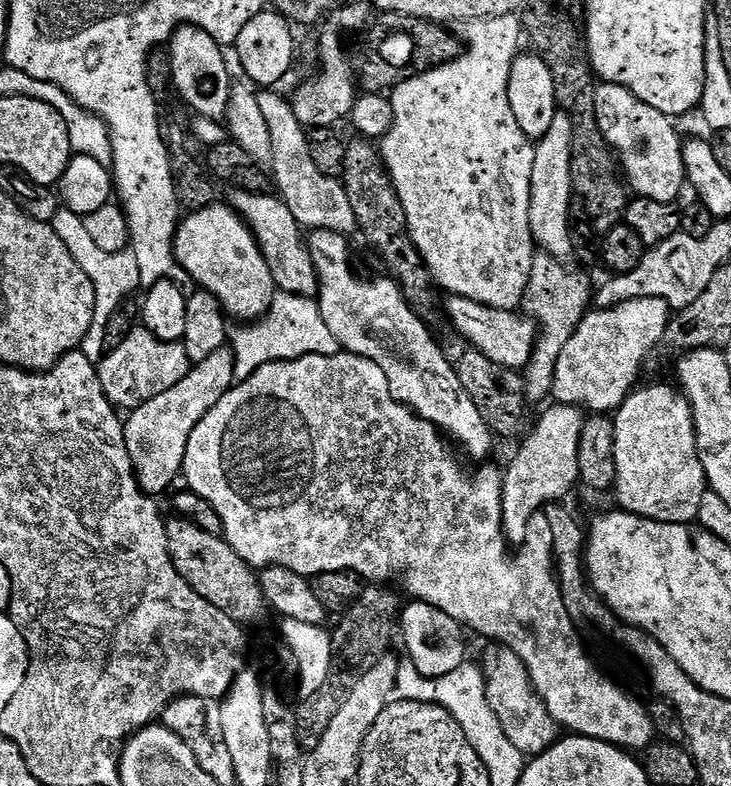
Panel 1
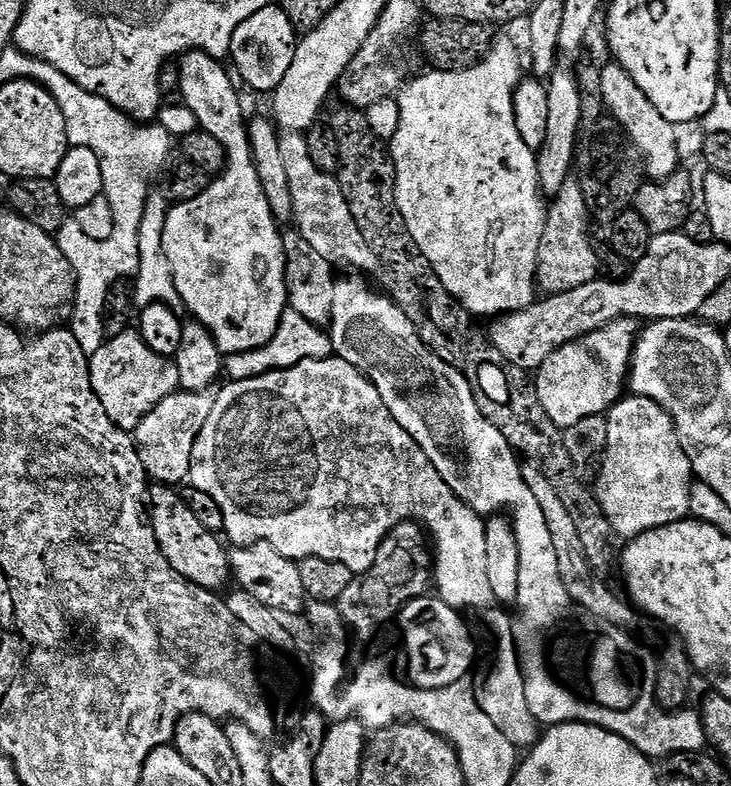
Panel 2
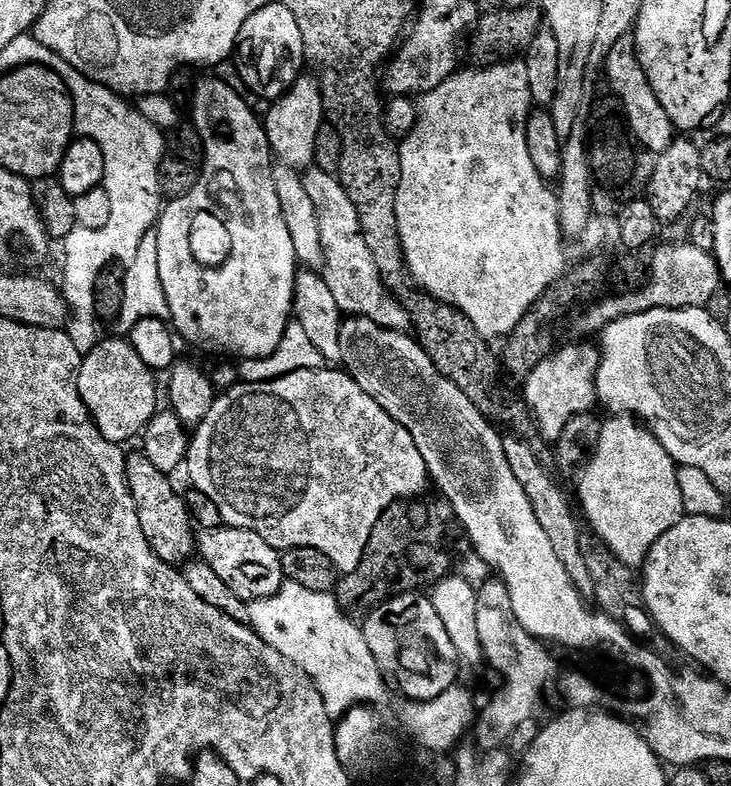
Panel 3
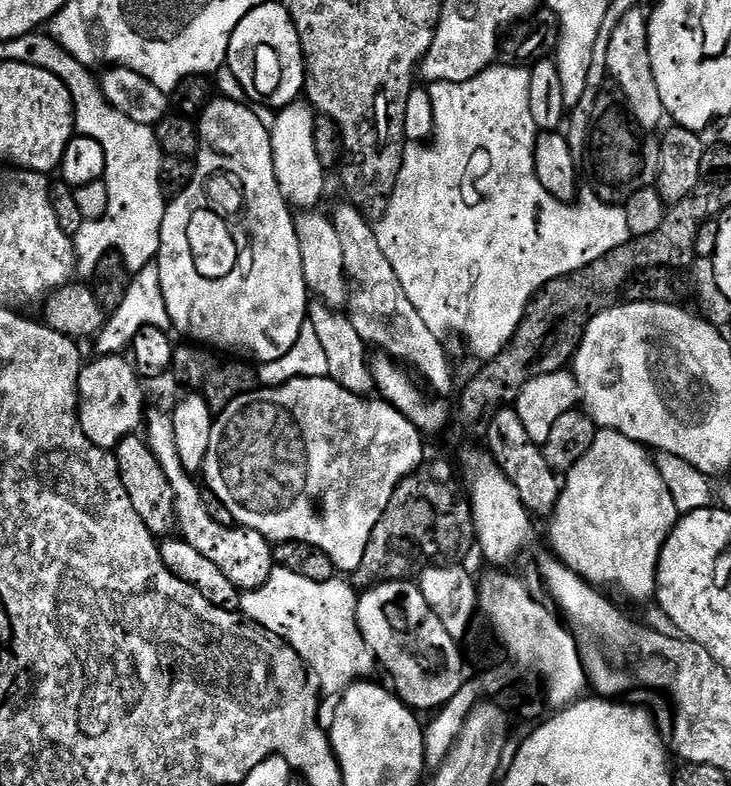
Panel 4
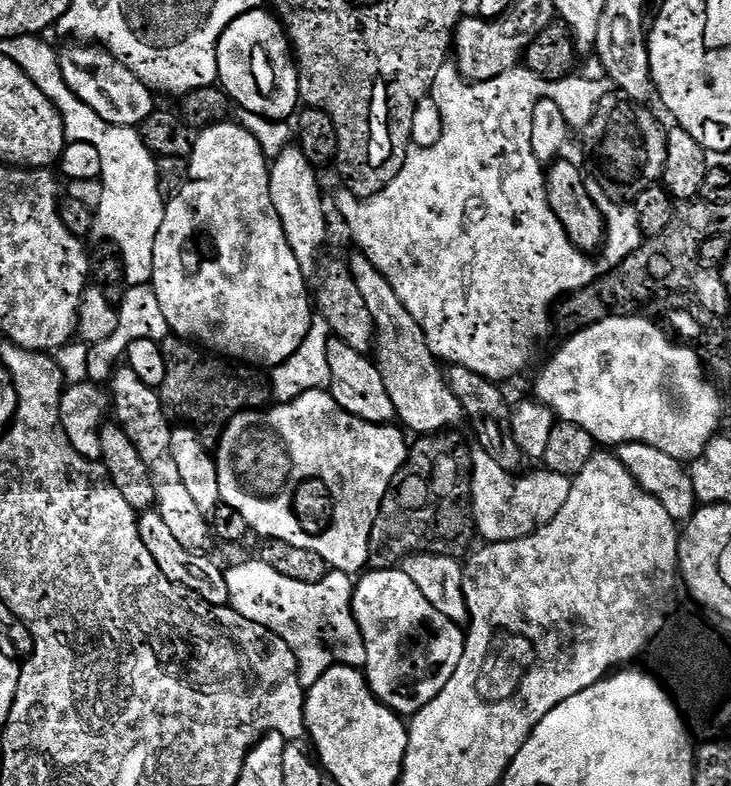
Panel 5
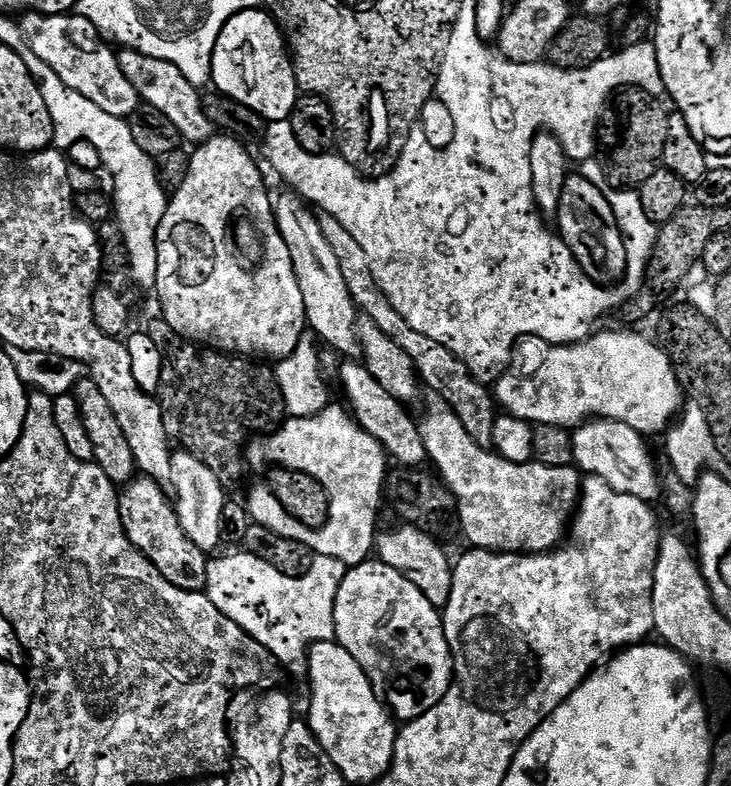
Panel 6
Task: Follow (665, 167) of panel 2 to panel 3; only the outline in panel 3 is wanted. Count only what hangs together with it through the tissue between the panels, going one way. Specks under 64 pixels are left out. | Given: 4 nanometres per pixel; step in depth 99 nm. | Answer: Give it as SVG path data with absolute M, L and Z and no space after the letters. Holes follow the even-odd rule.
M631 35L623 36L621 40L614 42L602 72L603 75L608 75L608 84L612 87L613 94L617 96L613 97L618 101L624 117L628 120L631 135L636 136L642 147L653 154L667 150L674 139L674 125L646 78L640 56L636 53L635 39Z

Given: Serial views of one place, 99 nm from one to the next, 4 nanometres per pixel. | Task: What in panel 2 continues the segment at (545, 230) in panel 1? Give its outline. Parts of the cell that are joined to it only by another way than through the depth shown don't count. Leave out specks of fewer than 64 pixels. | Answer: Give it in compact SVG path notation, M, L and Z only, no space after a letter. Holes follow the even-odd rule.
M557 63L550 77L548 89L548 109L546 110L546 142L540 147L536 157L540 191L545 197L555 198L562 190L562 182L568 180L574 170L576 139L582 118L582 98L578 90L573 65Z

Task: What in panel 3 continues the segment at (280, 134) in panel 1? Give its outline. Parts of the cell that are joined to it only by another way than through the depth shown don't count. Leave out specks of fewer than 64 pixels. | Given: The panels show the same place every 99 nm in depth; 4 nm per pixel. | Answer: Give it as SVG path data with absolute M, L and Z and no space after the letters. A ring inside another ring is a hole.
M315 166L307 169L302 179L310 203L314 205L314 214L318 216L318 230L324 251L322 275L326 286L330 286L330 294L334 294L334 302L338 302L341 313L369 320L392 332L407 333L410 328L408 311L397 297L396 300L392 297L395 295L380 276L358 222L358 210L354 210L354 202L350 202L339 179L333 173L323 172Z

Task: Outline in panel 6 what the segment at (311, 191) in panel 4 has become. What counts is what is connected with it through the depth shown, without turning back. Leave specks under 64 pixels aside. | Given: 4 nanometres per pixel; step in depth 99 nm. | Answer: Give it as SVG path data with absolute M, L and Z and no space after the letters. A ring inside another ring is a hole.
M284 190L280 197L275 197L274 211L276 225L286 242L286 250L290 250L290 262L294 262L294 278L298 278L298 290L302 290L307 327L323 343L325 340L334 351L341 352L344 358L355 357L352 355L357 355L358 352L358 309L346 286L346 278L342 278L342 266L338 257L334 255L330 242L326 242L326 236L322 234L317 213L301 196L291 190Z

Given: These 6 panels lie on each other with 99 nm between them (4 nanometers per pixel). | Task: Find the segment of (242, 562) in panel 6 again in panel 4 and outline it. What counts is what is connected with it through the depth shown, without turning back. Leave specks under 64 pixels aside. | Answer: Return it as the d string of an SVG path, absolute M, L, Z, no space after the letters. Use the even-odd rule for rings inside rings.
M276 566L261 588L245 591L241 595L239 611L253 624L259 625L269 635L280 638L295 650L309 675L316 678L318 684L323 680L342 680L346 676L354 682L359 679L359 670L367 666L370 656L364 642L357 638L357 591L351 583L342 580L345 579L336 577L322 583L311 583L293 571Z

